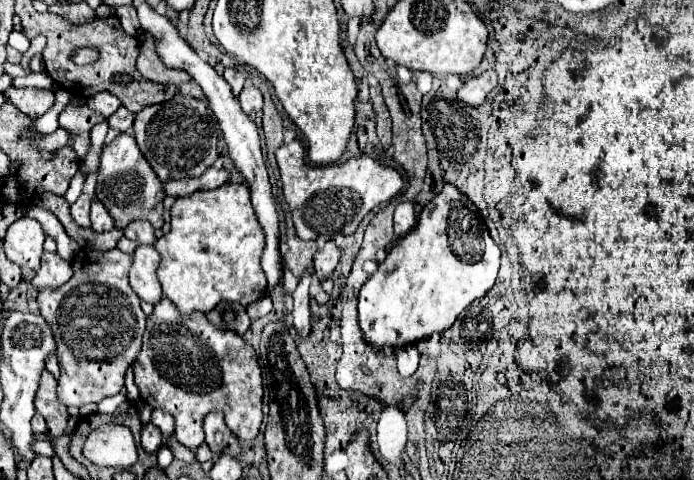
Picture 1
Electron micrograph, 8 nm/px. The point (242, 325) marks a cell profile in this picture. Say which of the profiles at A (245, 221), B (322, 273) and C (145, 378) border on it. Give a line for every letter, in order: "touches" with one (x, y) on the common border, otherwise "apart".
A: touches (228, 301)
B: apart
C: touches (219, 327)

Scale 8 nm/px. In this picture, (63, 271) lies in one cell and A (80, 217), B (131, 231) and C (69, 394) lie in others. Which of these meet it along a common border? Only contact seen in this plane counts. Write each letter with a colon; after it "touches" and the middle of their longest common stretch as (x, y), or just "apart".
A: apart
B: apart
C: touches (70, 276)

